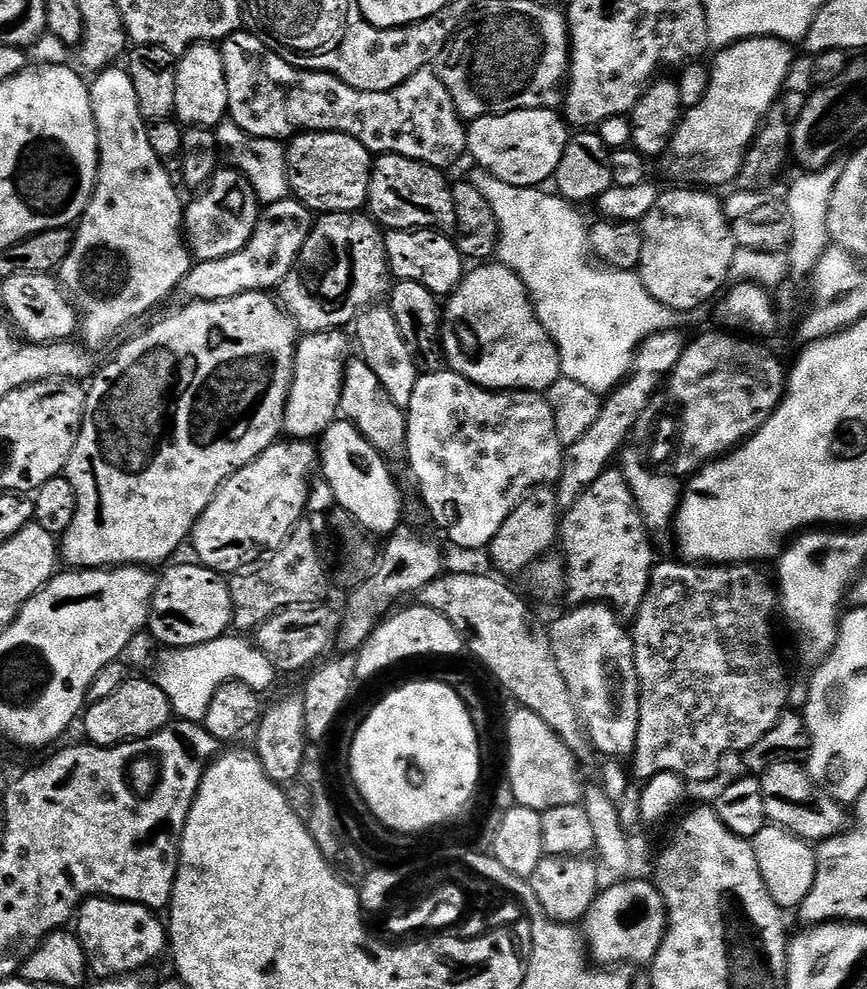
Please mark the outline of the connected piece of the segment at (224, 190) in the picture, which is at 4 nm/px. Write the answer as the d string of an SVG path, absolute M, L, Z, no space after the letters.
M235 170L217 171L208 181L200 196L184 210L184 227L182 229L186 243L195 259L217 260L226 258L246 246L254 234L254 226L260 221L262 205L256 199L254 190L247 178Z

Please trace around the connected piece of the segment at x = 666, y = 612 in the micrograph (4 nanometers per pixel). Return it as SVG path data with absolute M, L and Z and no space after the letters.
M679 562L680 564L657 563L652 570L652 577L646 590L646 598L638 610L636 619L630 628L632 649L636 655L636 673L640 679L640 717L638 718L638 734L636 750L632 761L642 766L643 777L648 779L659 773L670 772L682 780L692 782L708 782L718 774L722 758L730 753L742 754L762 734L766 734L778 722L778 718L789 707L790 683L784 673L784 664L780 661L780 652L776 649L776 616L778 620L778 592L772 584L759 572L759 567L750 564L709 564L707 562Z

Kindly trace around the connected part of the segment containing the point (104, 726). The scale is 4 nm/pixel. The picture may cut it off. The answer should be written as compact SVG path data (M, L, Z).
M129 678L110 698L102 702L88 704L82 716L87 743L97 744L103 748L113 748L115 744L124 744L128 740L141 740L153 736L173 719L174 713L166 694L156 685L155 679L136 680Z

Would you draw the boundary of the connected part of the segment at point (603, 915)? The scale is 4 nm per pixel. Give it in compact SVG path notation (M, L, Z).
M624 878L597 895L582 921L586 951L600 966L648 966L658 954L668 925L668 911L655 883Z

